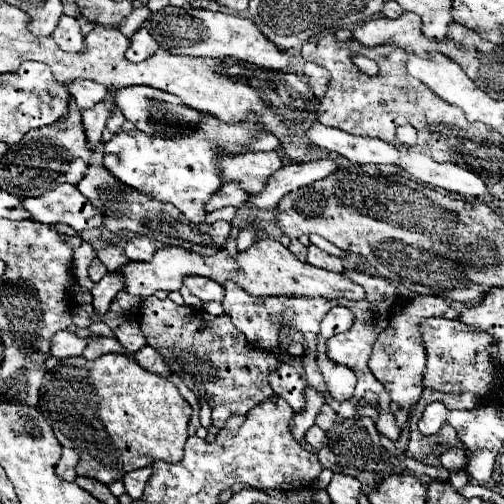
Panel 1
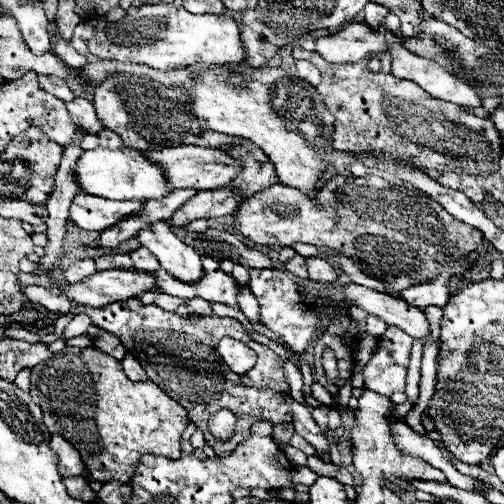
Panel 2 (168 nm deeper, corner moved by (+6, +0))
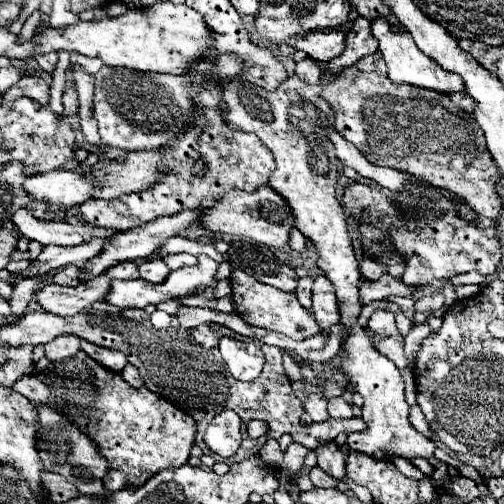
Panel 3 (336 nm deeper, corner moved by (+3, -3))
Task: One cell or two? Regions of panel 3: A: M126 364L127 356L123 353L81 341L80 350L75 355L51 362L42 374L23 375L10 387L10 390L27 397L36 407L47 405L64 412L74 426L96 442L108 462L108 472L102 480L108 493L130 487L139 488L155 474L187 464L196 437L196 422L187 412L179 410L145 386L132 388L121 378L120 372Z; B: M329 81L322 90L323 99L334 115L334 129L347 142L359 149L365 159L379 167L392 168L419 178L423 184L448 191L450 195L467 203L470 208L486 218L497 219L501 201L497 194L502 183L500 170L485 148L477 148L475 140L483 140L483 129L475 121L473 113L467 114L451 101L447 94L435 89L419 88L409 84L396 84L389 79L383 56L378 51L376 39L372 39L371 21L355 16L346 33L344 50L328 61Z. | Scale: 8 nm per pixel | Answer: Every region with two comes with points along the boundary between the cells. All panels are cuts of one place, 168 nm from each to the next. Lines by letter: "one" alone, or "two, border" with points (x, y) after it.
A: two, border (80, 350), (82, 349), (106, 369), (119, 374)
B: two, border (377, 51), (363, 56), (350, 66), (343, 68), (336, 75), (329, 76)

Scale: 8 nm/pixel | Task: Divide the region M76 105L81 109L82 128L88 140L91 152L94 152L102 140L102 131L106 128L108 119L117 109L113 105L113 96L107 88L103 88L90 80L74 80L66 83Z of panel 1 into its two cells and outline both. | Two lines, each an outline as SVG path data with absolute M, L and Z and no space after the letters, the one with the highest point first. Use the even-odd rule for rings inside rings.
M77 79L66 83L66 85L81 112L94 107L110 95L107 88L90 80Z
M107 96L107 99L101 101L94 107L81 112L82 128L84 129L85 137L88 140L88 146L91 152L94 152L98 144L102 140L102 131L106 128L108 119L113 115L112 111L117 109L113 105L113 96Z

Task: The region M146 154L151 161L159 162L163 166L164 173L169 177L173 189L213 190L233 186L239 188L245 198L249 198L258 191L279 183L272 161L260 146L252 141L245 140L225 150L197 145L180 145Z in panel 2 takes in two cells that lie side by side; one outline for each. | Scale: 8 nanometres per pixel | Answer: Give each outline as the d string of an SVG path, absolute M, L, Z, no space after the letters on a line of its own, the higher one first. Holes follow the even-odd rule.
M245 140L225 150L241 162L241 171L231 186L239 188L245 198L279 183L272 161L259 145Z
M180 145L159 151L147 152L151 161L159 162L164 173L169 177L173 189L195 188L213 190L231 186L241 171L241 162L226 150L197 145Z

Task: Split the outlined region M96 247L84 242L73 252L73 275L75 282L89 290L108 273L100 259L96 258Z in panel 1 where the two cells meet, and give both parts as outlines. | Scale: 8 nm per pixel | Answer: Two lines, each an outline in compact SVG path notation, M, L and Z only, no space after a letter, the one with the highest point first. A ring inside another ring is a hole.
M84 242L73 252L73 275L75 282L87 287L89 290L94 286L94 282L88 276L90 262L96 258L96 247Z
M95 258L90 262L90 266L88 268L88 276L90 280L96 283L97 281L101 281L102 277L108 273L106 267L104 267L103 263L100 259Z

